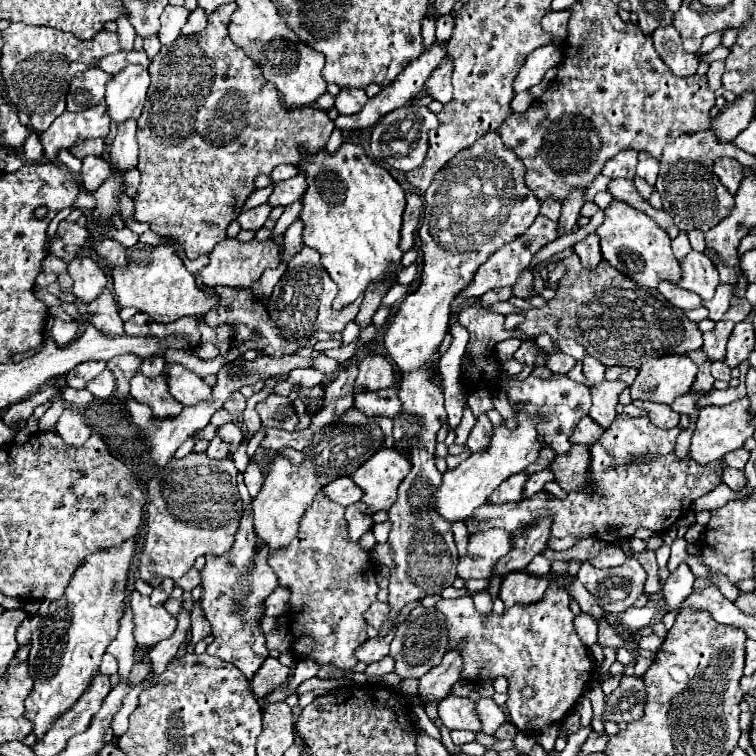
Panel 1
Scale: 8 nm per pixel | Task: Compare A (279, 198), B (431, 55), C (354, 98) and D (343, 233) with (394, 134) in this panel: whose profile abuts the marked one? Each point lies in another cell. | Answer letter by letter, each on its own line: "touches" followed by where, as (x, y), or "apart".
A: apart
B: touches (388, 113)
C: apart
D: touches (375, 161)

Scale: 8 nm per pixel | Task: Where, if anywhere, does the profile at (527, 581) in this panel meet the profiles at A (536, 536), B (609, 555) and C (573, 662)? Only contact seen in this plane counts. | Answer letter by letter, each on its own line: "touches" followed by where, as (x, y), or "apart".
A: touches (513, 571)
B: apart
C: touches (533, 601)

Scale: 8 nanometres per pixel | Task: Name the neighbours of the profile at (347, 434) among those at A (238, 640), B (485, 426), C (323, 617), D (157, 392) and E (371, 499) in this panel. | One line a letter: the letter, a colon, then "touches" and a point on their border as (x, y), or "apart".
A: touches (256, 534)
B: apart
C: touches (299, 524)
D: apart
E: touches (367, 459)

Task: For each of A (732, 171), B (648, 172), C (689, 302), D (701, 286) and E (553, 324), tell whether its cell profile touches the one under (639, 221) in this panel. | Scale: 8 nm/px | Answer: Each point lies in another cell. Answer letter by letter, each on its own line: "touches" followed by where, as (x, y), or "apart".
A: apart
B: apart
C: touches (665, 280)
D: touches (681, 271)
E: touches (627, 275)

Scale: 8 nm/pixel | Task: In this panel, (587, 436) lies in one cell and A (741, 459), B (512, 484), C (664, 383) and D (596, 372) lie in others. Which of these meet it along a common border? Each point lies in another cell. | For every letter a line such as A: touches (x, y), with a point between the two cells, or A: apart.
A: apart
B: apart
C: apart
D: apart

